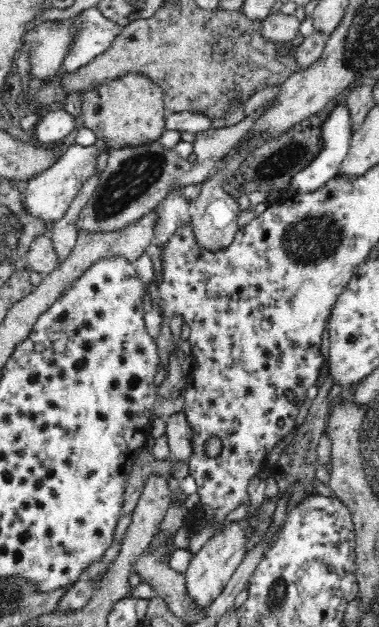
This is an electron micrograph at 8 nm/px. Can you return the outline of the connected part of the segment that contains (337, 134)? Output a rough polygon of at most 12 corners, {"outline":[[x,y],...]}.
{"outline":[[338,104],[322,126],[317,158],[295,174],[290,190],[331,180],[347,156],[349,111]]}

